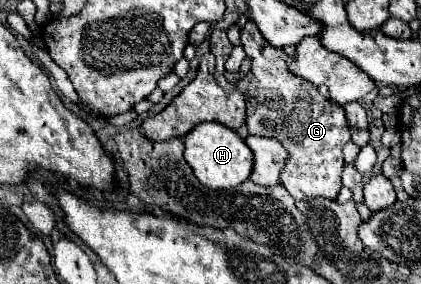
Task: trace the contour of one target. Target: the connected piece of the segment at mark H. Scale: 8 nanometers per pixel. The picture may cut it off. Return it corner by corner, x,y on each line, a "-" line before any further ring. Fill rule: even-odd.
203,122
191,130
185,138
185,160
193,168
195,176
211,190
217,188
237,188
243,184
253,172
253,152
245,146
245,142
237,136
237,132
221,126
219,122

